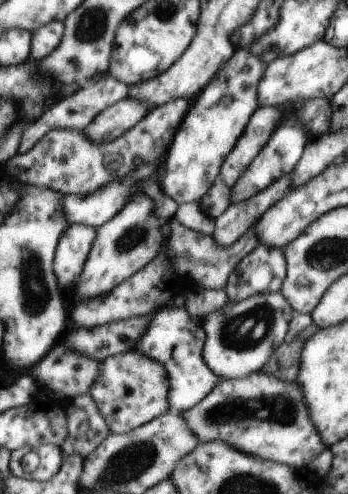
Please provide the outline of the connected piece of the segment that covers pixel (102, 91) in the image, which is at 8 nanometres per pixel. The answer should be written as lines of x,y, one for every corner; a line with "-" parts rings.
104,74
101,78
97,78
93,82
89,82
79,92
75,92
73,96
65,98
63,102
53,105
44,116
41,116
37,121
32,122
23,132
23,140
21,140
21,148
18,155
28,154
45,136
49,135
56,129
73,128
73,130
85,131
87,126
101,114
101,112
119,102
119,100
127,97
128,87
125,84
115,80
113,76

